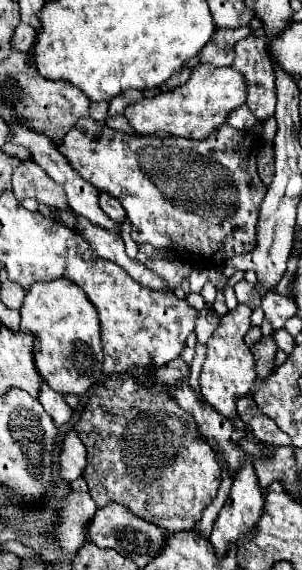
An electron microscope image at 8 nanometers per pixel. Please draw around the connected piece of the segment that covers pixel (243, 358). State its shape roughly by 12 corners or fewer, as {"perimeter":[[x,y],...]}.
{"perimeter":[[251,308],[221,316],[199,386],[225,418],[257,380]]}

